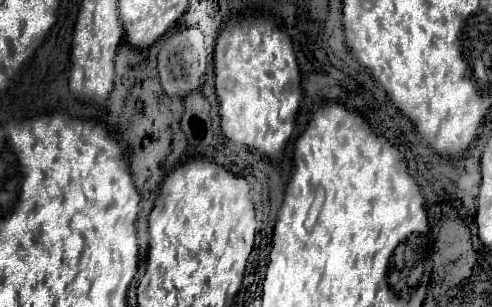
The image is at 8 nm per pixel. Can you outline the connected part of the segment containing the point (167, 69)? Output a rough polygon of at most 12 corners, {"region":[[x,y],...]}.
{"region":[[196,28],[162,44],[158,72],[168,96],[206,82],[208,54]]}

